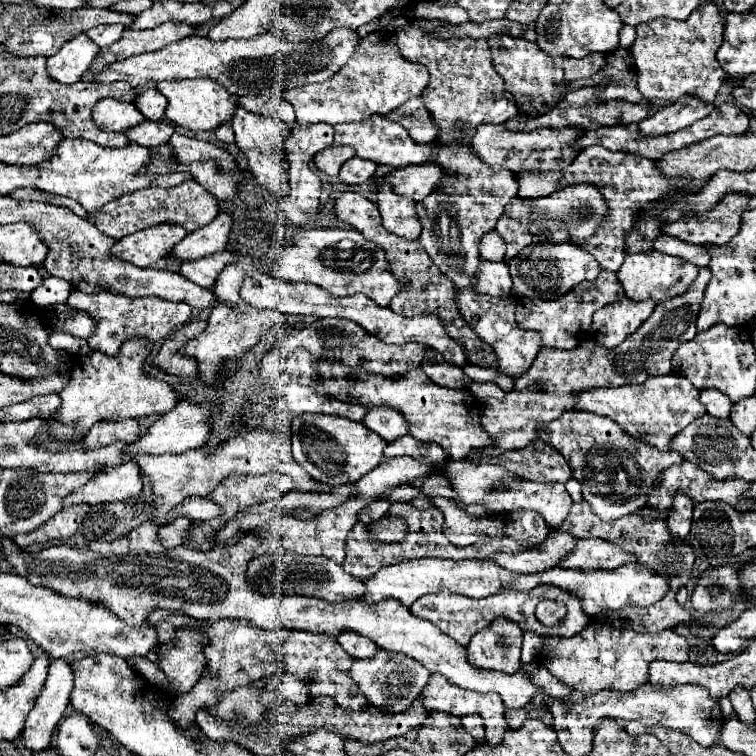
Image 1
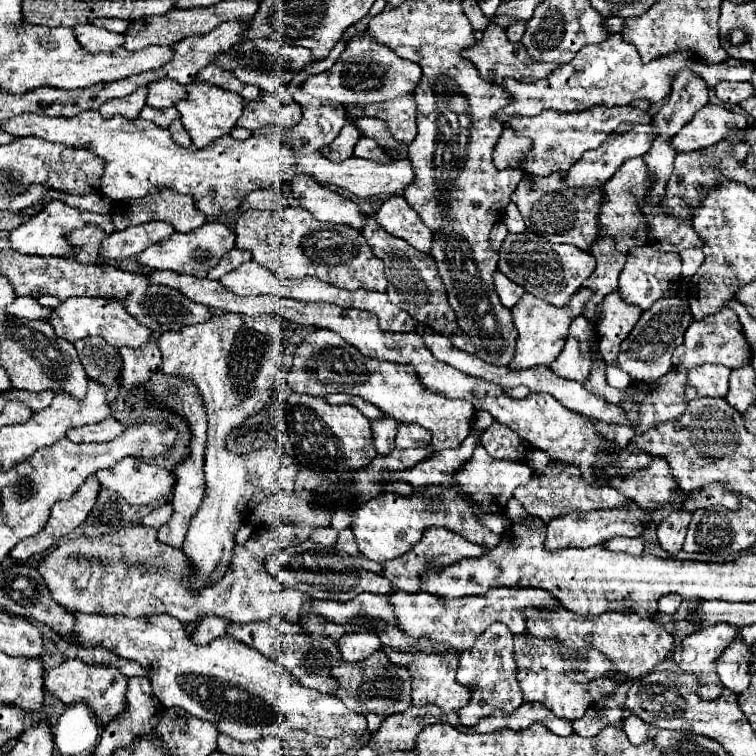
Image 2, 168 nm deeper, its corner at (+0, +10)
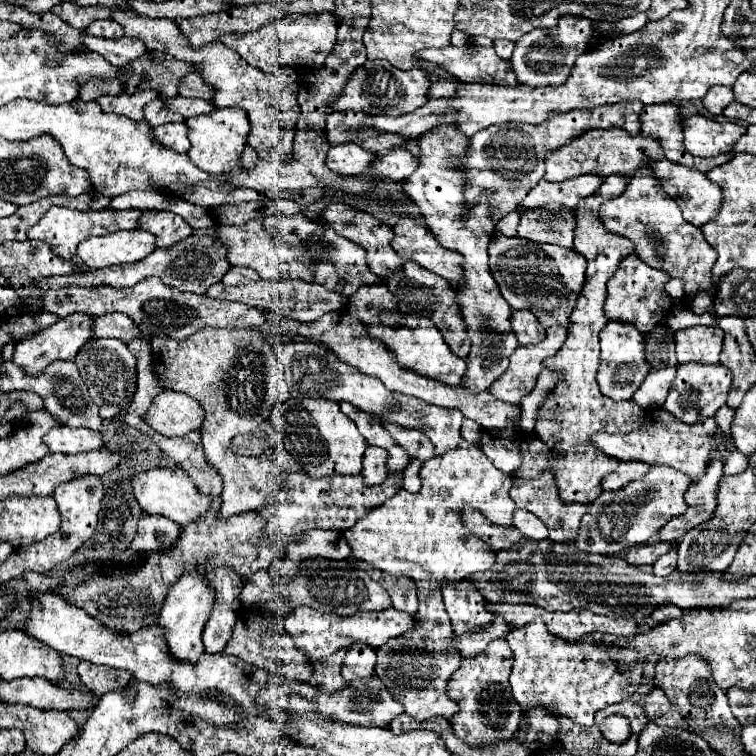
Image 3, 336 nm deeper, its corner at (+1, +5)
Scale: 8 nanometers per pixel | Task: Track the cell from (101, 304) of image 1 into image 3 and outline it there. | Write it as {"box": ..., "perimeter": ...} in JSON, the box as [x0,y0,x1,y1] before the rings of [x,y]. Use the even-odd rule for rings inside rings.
{"box":[13,313,95,375],"perimeter":[[[75,313],[75,315],[67,315],[63,319],[57,319],[51,327],[19,341],[13,351],[13,361],[17,365],[25,367],[25,371],[29,375],[39,375],[43,371],[43,367],[47,367],[49,363],[53,363],[57,359],[71,361],[71,359],[75,359],[75,355],[83,347],[83,343],[93,337],[93,323],[95,323],[95,317],[87,315],[87,313]]]}

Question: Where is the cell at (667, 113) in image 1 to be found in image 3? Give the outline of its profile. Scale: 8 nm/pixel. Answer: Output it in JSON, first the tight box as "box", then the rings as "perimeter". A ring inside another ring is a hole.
{"box":[523,173,603,209],"perimeter":[[[585,173],[575,179],[565,179],[561,183],[547,183],[541,179],[525,197],[523,207],[553,209],[557,203],[557,205],[573,209],[573,207],[577,207],[577,203],[581,199],[585,199],[587,195],[597,191],[597,187],[601,187],[601,183],[603,183],[603,177],[597,173]]]}

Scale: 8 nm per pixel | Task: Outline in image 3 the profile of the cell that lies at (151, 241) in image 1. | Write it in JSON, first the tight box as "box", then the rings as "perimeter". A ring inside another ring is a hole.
{"box":[77,229,157,269],"perimeter":[[[133,229],[105,237],[89,237],[79,243],[77,257],[89,269],[103,269],[111,265],[141,261],[155,249],[157,249],[155,235],[141,229]]]}

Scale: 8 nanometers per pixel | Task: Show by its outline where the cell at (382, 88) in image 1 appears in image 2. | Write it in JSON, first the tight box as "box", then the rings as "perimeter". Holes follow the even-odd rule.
{"box":[316,36,422,94],"perimeter":[[[364,36],[358,40],[352,40],[338,62],[324,74],[318,74],[316,80],[320,80],[320,86],[330,88],[350,88],[350,90],[378,90],[382,86],[390,88],[394,94],[414,94],[418,82],[422,78],[422,70],[418,64],[398,58],[390,48],[376,44],[372,38]]]}

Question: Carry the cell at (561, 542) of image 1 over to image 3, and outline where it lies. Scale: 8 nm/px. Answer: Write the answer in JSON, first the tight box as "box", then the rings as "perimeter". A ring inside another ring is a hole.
{"box":[573,467,689,555],"perimeter":[[[651,467],[645,479],[629,483],[629,487],[623,487],[621,491],[613,493],[605,491],[597,501],[593,501],[591,509],[581,519],[581,527],[573,545],[585,553],[613,555],[633,545],[649,543],[649,539],[653,539],[655,533],[671,517],[687,509],[687,503],[683,499],[687,487],[689,487],[687,475],[681,475],[679,471],[669,471],[669,467]]]}

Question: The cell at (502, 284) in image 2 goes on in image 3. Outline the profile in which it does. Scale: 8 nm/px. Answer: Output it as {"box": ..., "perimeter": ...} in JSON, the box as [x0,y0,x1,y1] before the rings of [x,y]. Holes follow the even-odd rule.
{"box":[511,309,545,345],"perimeter":[[[515,309],[511,313],[511,327],[521,345],[539,343],[541,339],[545,339],[545,329],[529,309],[521,309],[521,311]]]}

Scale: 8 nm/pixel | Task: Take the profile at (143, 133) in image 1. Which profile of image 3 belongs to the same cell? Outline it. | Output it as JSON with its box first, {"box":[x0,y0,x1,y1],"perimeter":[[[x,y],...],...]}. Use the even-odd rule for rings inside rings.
{"box":[145,99,183,127],"perimeter":[[[155,99],[151,101],[147,107],[145,107],[145,121],[153,127],[157,125],[165,125],[165,123],[177,123],[177,121],[183,121],[183,117],[179,113],[171,113],[165,109],[163,101],[161,99]]]}

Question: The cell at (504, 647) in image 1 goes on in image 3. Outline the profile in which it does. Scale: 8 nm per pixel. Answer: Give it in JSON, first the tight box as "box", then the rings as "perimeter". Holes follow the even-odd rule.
{"box":[447,639,521,745],"perimeter":[[[495,639],[489,647],[473,659],[463,659],[461,667],[451,675],[447,683],[447,695],[461,705],[461,713],[451,717],[453,731],[465,743],[485,745],[499,739],[509,739],[519,727],[521,707],[511,695],[509,671],[513,665],[513,653],[505,639]]]}

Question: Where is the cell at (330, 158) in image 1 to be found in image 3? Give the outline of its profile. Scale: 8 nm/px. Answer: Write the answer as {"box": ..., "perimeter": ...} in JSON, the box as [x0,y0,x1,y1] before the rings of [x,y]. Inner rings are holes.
{"box":[325,143,373,175],"perimeter":[[[341,143],[341,145],[333,145],[327,153],[327,161],[325,165],[331,171],[337,171],[341,175],[359,175],[361,171],[365,171],[369,167],[369,163],[373,161],[373,153],[361,149],[357,143]]]}

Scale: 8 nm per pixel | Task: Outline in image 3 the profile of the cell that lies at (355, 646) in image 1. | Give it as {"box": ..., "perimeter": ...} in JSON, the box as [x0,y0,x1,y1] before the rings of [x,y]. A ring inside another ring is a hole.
{"box":[341,643,375,683],"perimeter":[[[353,643],[351,647],[347,647],[341,675],[347,683],[351,683],[355,679],[373,675],[373,667],[375,667],[375,649],[369,647],[367,643]]]}

